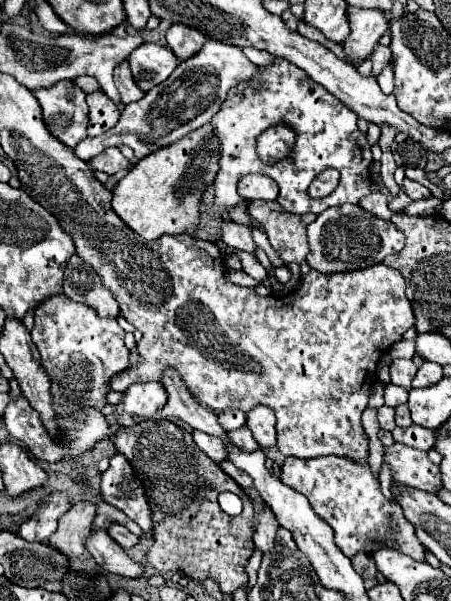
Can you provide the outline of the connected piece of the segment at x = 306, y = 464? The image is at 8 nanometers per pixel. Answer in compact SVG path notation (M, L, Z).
M326 455L326 457L314 457L314 459L300 459L300 457L286 457L286 463L282 465L280 479L290 485L292 489L300 491L314 511L328 521L328 525L334 529L336 545L348 555L354 557L360 551L376 553L372 547L390 547L398 549L404 555L416 557L418 561L426 561L426 547L416 537L416 527L404 517L400 503L396 501L396 495L392 499L386 499L378 477L370 471L368 463L356 463L346 457L338 455Z

